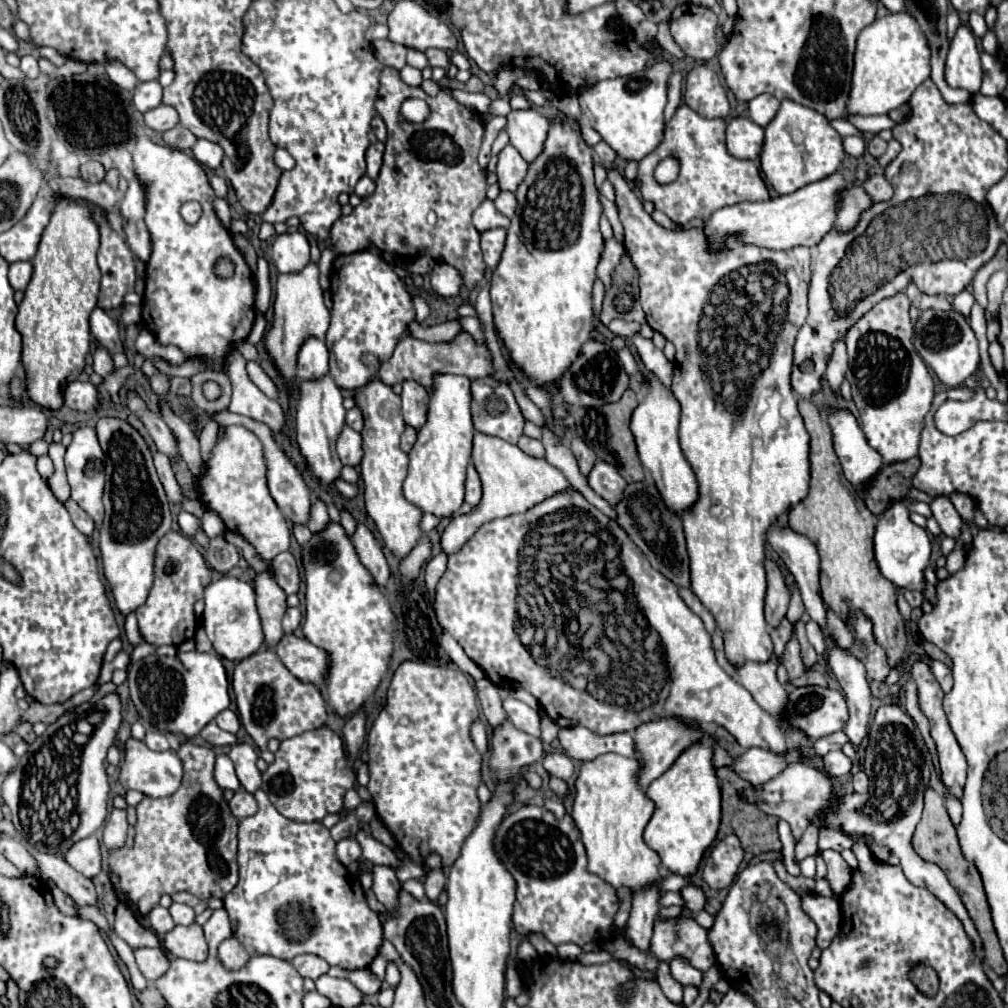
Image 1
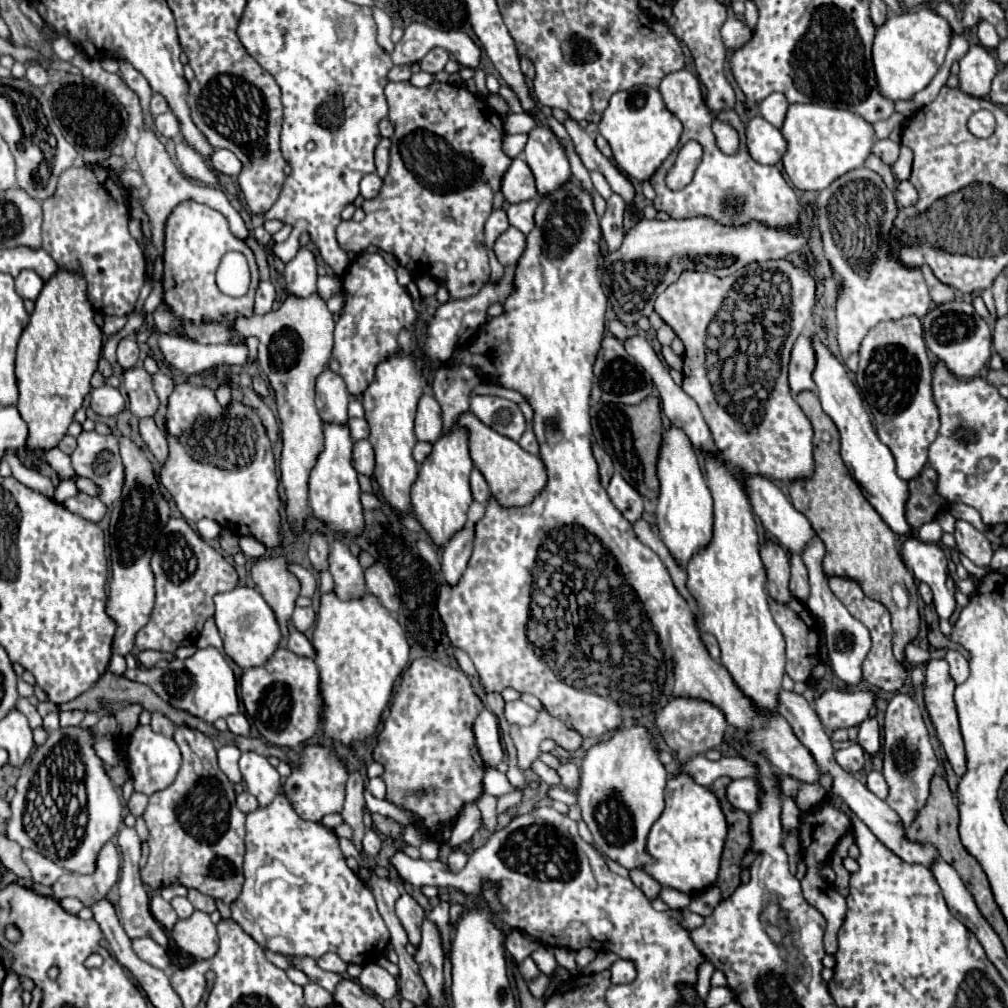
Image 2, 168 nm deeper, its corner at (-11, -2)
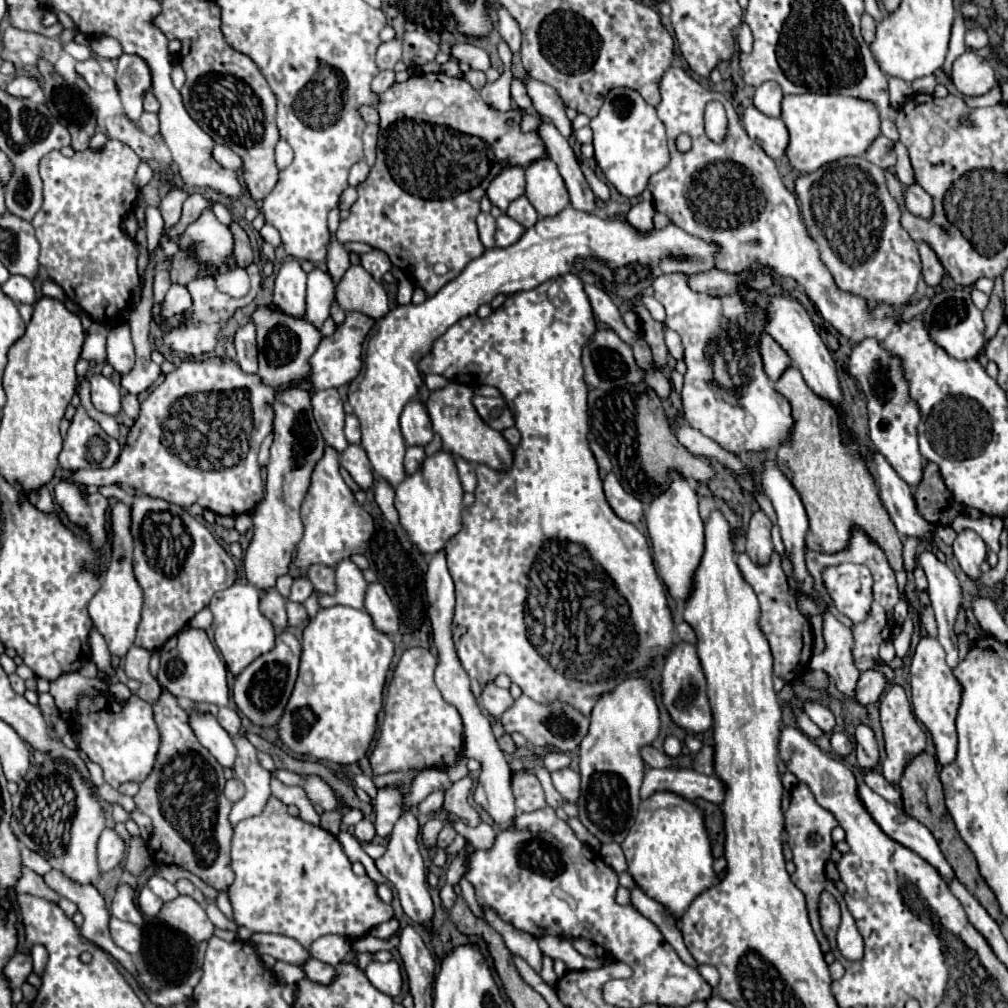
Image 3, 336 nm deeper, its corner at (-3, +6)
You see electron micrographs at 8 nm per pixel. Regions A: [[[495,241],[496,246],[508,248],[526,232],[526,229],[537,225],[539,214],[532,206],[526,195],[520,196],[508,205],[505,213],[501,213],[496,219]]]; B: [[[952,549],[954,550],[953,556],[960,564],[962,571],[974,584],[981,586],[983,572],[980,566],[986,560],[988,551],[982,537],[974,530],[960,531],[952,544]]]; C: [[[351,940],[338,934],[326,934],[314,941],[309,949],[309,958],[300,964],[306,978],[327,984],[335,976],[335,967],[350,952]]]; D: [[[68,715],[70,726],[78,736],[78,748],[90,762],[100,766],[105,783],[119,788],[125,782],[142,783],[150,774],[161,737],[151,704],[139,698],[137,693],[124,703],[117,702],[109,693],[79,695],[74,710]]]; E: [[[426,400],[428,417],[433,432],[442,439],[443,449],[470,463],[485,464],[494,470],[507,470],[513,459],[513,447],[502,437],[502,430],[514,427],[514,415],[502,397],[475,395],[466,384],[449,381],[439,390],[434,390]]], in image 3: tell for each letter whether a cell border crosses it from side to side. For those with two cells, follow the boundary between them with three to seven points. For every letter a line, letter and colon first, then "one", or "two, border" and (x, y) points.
A: two, border (505, 213), (516, 220), (527, 228)
B: one
C: two, border (309, 955), (311, 954), (326, 963), (330, 963), (334, 967)
D: one
E: two, border (474, 394), (471, 397), (471, 403), (475, 411), (491, 429), (499, 432)

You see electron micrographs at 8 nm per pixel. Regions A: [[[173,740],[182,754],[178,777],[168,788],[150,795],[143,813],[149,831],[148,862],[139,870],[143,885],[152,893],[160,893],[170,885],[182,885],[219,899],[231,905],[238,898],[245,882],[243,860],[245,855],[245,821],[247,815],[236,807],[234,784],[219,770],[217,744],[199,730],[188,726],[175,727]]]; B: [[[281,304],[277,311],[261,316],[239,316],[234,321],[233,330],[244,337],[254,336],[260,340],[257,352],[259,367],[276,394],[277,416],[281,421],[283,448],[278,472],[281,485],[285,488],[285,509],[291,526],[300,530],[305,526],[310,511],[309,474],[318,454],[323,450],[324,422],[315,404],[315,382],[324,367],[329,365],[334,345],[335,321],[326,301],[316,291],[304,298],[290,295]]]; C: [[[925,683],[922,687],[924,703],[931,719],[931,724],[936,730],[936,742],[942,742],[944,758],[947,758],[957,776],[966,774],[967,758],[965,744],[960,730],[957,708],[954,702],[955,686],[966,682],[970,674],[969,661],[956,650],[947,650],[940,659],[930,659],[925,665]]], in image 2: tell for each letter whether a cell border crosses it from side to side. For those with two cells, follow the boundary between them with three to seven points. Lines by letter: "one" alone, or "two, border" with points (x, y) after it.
A: one
B: one
C: two, border (943, 658), (948, 666), (949, 676), (957, 684)

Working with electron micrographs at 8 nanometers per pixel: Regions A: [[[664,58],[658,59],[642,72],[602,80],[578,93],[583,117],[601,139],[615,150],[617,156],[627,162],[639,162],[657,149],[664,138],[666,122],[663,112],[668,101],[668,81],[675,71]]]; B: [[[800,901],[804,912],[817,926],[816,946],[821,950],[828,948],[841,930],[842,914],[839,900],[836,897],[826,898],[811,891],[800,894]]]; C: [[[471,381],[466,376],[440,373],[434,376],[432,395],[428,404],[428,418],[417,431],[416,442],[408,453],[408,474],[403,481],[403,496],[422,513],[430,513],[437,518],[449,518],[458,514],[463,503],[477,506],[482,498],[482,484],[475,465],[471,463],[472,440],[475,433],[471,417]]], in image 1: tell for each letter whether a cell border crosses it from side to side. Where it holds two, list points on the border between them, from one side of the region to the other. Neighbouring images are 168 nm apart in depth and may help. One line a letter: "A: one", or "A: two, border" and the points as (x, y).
A: one
B: one
C: two, border (470, 461), (465, 468), (464, 502)

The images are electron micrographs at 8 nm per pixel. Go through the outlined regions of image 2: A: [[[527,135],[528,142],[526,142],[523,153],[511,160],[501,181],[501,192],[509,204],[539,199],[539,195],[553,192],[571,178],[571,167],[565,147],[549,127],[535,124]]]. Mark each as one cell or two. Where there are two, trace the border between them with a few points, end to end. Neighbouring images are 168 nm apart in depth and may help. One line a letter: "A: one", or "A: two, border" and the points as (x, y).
A: two, border (522, 154), (522, 158), (533, 175), (539, 194)

